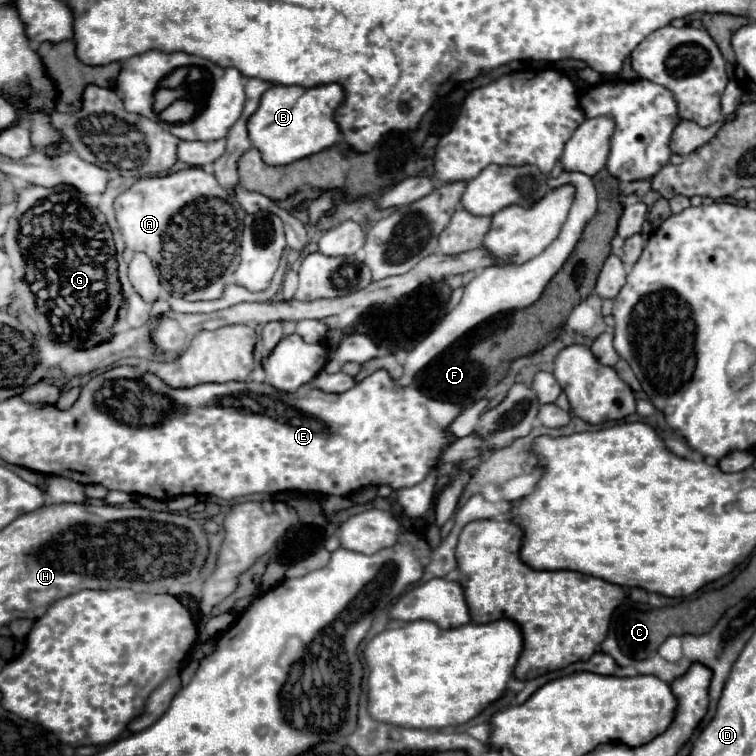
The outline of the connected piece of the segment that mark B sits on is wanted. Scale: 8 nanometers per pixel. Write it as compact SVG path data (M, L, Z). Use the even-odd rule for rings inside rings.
M270 85L270 89L262 95L258 109L248 119L248 139L254 149L260 151L262 161L266 165L290 165L298 159L320 153L326 147L342 141L342 133L334 121L334 111L344 101L344 93L340 85L318 85L318 87L298 87L298 85Z

